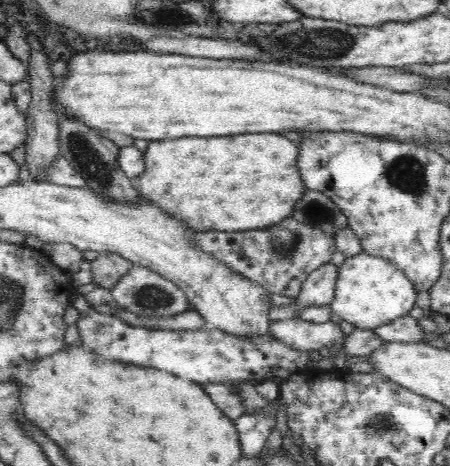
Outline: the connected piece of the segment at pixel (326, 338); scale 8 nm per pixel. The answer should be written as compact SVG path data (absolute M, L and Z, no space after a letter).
M301 316L271 320L268 333L280 342L287 343L288 346L298 347L302 351L317 352L323 346L331 344L343 346L344 339L347 337L332 321L316 324L304 320Z

